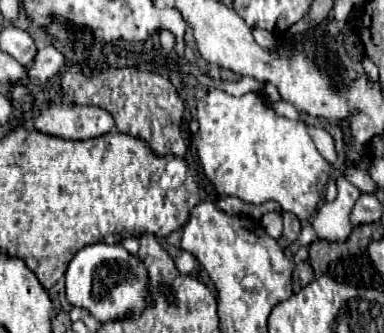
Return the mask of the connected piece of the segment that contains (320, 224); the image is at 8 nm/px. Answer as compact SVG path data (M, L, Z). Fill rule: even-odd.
M344 175L337 178L336 186L338 186L336 200L326 202L316 212L314 222L312 222L318 238L326 238L328 242L344 242L350 236L352 204L360 198L360 190L356 186L352 186Z

